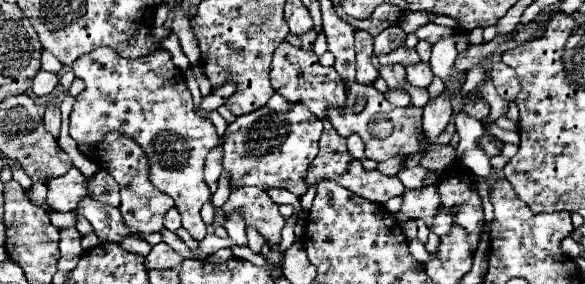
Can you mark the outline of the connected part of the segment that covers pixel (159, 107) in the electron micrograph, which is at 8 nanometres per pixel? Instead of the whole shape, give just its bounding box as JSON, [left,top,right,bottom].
[70,47,218,241]

